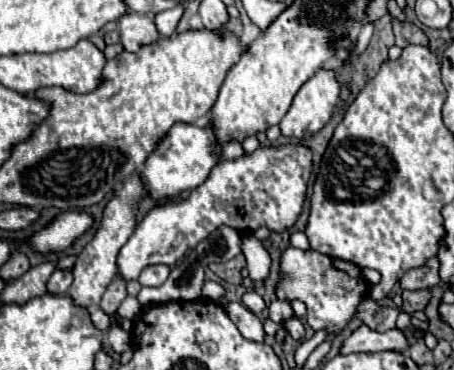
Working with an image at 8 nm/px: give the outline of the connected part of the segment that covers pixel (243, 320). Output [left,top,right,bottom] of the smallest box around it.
[226,303,264,341]

